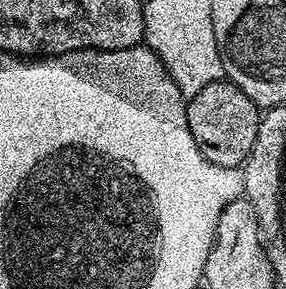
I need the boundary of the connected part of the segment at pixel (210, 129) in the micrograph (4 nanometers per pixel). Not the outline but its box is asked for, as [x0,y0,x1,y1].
[186,78,262,168]

